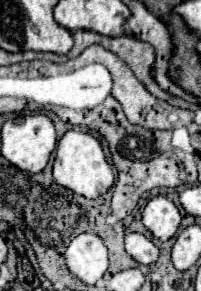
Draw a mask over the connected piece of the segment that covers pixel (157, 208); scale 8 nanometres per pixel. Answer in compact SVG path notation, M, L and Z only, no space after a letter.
M162 195L152 197L142 211L144 227L158 241L168 241L172 235L176 235L176 231L180 227L180 219L182 217L180 217L178 207Z

